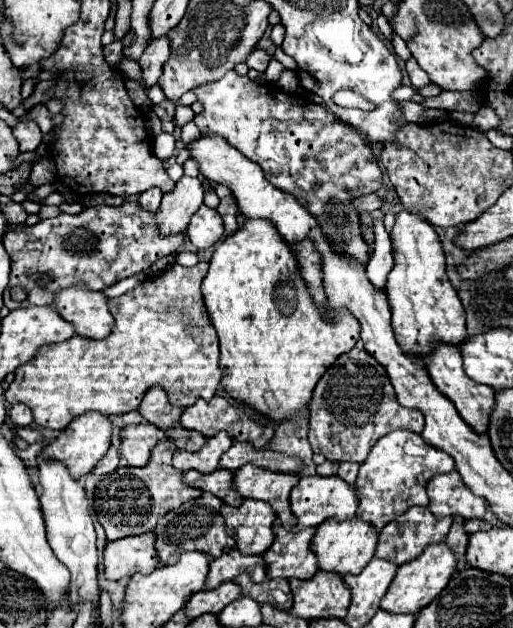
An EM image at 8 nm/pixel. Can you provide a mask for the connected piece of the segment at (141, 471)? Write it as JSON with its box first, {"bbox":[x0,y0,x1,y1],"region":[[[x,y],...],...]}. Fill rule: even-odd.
{"bbox":[94,439,200,541],"region":[[[166,439],[154,445],[150,461],[144,467],[122,465],[114,473],[102,477],[94,491],[94,511],[100,525],[106,531],[108,541],[116,541],[130,535],[148,533],[156,527],[158,519],[164,517],[170,509],[180,507],[184,501],[200,497],[200,489],[188,487],[182,479],[182,471],[172,467],[172,455],[176,445]]]}

